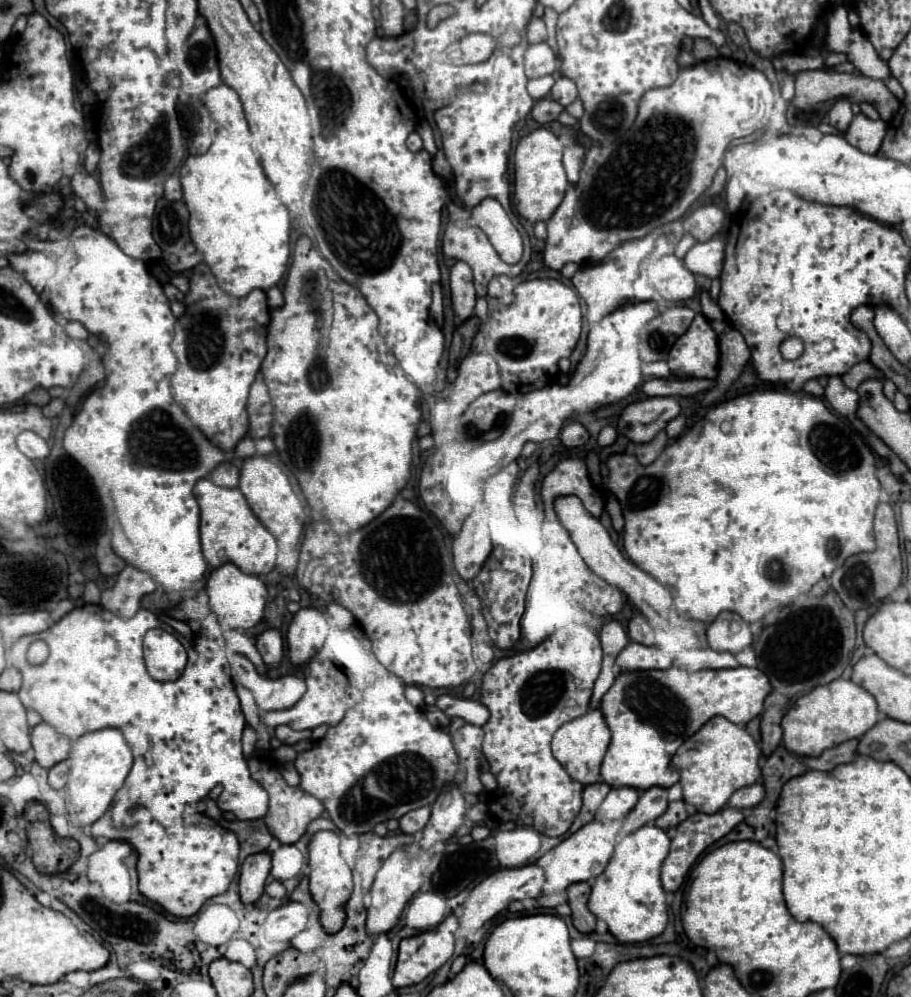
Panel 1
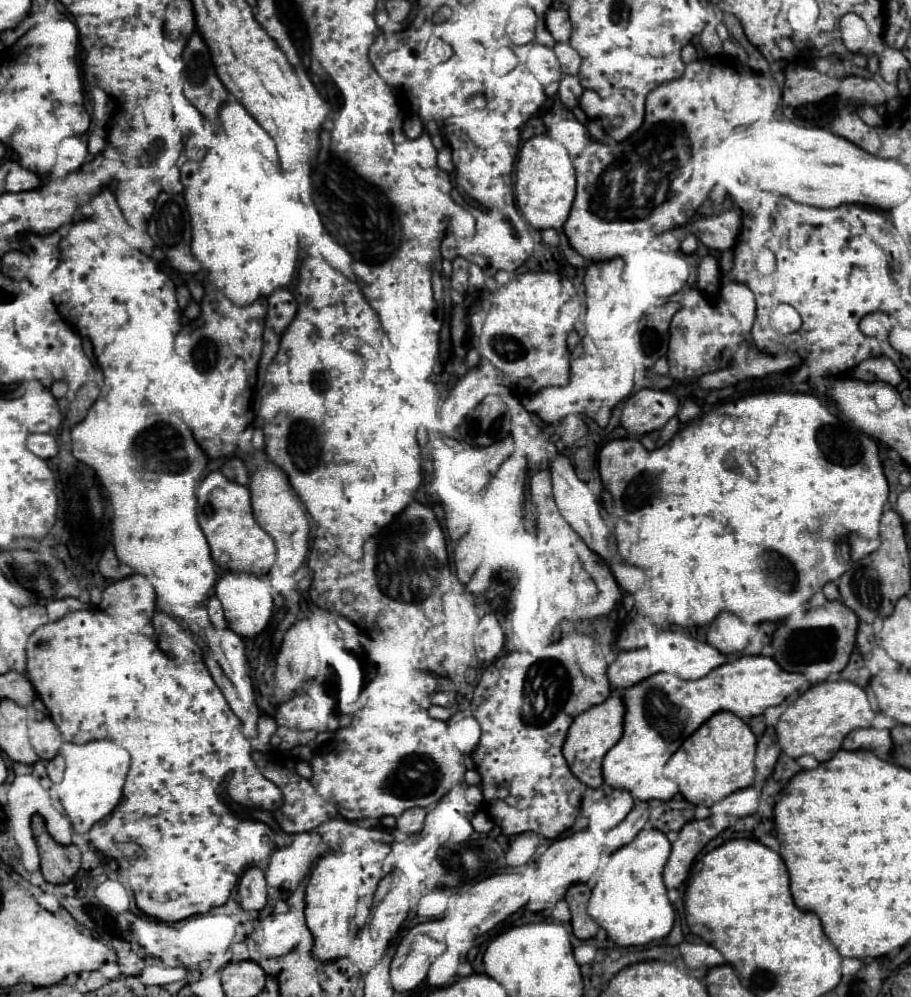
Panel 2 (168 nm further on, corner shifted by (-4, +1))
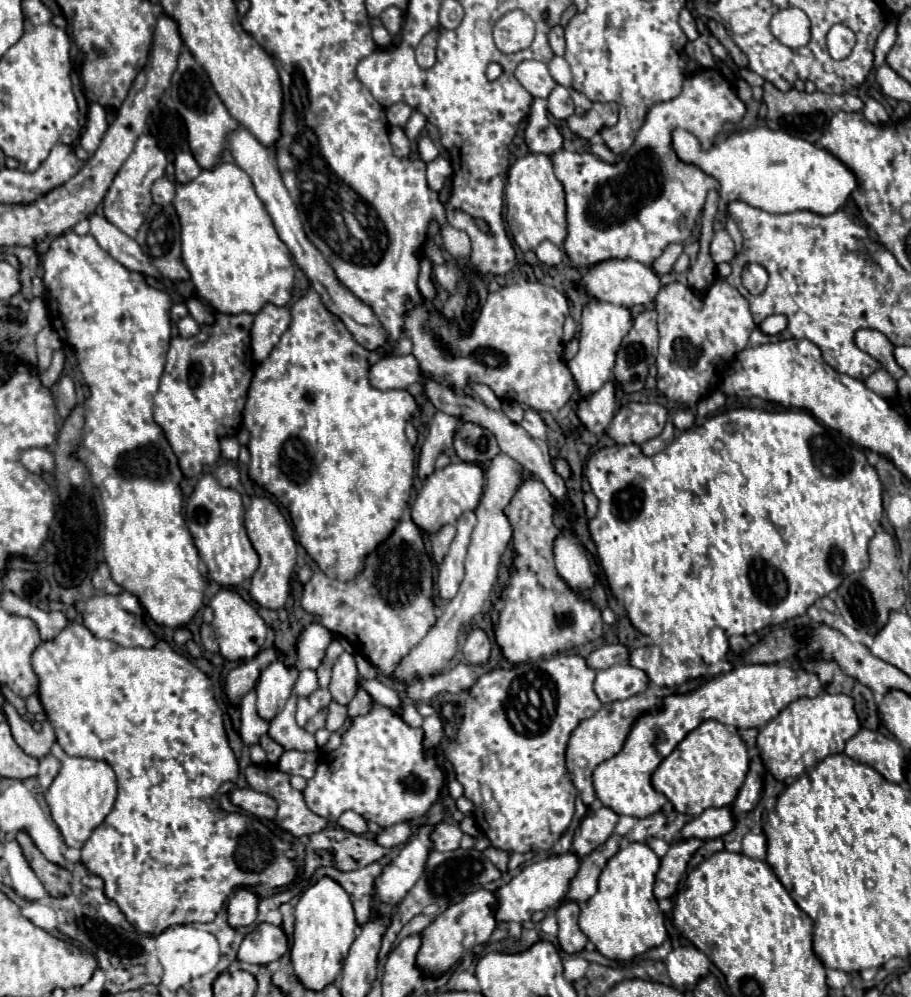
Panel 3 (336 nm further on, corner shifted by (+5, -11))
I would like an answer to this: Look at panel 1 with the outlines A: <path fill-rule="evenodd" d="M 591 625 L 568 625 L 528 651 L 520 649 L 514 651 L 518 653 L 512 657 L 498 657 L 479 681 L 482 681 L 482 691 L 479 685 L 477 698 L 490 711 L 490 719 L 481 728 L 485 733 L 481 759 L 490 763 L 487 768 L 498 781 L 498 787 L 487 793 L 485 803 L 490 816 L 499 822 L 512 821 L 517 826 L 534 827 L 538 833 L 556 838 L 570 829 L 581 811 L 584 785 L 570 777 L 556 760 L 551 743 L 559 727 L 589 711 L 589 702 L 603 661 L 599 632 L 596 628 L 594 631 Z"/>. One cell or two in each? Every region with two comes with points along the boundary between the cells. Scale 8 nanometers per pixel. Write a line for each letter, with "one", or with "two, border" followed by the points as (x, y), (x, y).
A: one

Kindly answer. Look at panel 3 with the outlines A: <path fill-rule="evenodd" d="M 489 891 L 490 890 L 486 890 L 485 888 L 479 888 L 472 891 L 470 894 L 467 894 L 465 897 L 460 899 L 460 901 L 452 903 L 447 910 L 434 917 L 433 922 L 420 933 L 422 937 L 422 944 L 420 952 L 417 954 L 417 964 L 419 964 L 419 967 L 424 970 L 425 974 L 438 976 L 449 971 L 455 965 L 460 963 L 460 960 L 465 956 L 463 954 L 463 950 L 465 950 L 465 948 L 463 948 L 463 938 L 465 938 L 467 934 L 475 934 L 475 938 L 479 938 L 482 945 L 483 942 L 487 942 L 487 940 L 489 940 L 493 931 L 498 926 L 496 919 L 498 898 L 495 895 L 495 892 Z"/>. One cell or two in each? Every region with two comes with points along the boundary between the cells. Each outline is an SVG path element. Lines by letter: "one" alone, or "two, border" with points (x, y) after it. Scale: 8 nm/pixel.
A: one

